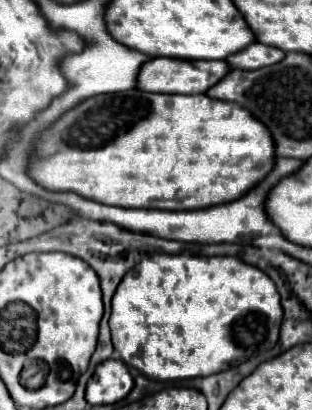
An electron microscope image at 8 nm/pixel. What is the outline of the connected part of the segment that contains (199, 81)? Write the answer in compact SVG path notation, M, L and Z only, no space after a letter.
M153 58L141 68L139 90L145 92L163 92L163 94L205 94L221 78L231 72L227 62L185 62L181 58Z

